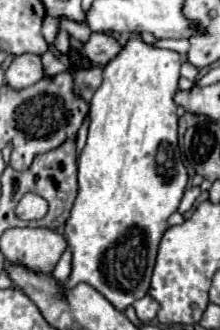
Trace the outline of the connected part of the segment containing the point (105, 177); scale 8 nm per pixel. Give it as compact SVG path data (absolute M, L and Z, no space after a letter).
M131 37L127 41L127 45L123 47L123 51L105 65L103 69L103 83L97 89L97 93L93 95L91 101L91 125L89 125L89 135L87 135L87 143L79 155L79 195L77 201L73 205L71 217L67 219L67 227L65 227L65 237L67 243L73 251L73 271L69 281L65 283L65 289L75 287L77 283L89 283L91 287L95 287L105 299L109 299L117 309L125 309L129 307L135 299L137 293L145 295L149 291L149 279L153 273L153 265L155 265L155 257L157 257L157 247L159 241L163 237L163 233L167 231L167 217L171 213L177 211L181 197L185 193L187 187L187 169L181 163L181 153L177 149L177 105L173 101L175 93L177 93L177 79L179 79L179 69L181 69L181 55L169 49L155 49L147 43L143 43L137 37Z

